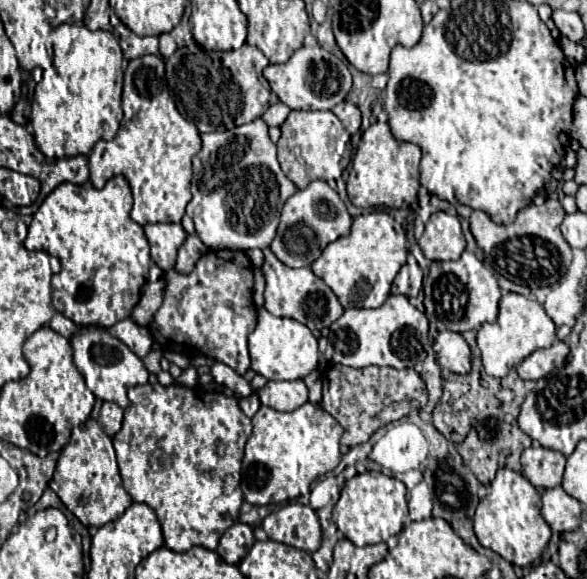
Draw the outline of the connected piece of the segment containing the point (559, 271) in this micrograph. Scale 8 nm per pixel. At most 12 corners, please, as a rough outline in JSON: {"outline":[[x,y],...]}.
{"outline":[[555,197],[497,225],[469,217],[485,261],[531,289],[571,265]]}

